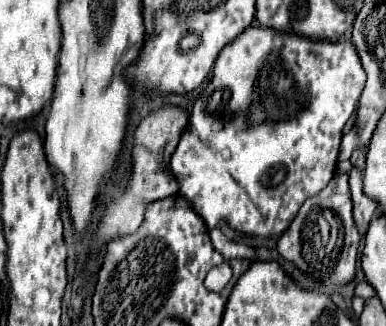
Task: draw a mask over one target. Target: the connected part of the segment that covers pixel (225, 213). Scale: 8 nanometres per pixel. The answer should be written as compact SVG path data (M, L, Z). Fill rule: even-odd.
M248 27L216 57L212 77L194 101L188 125L170 157L180 195L204 219L208 229L226 221L234 231L280 237L302 203L334 177L342 127L360 99L366 73L350 41L314 41L300 35Z

